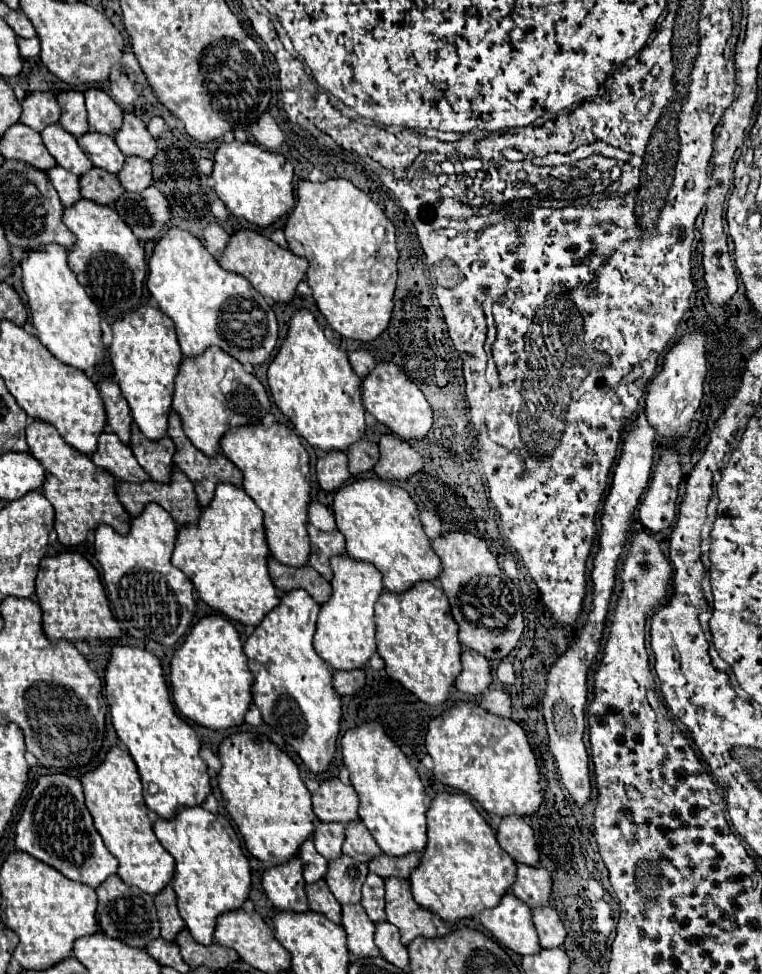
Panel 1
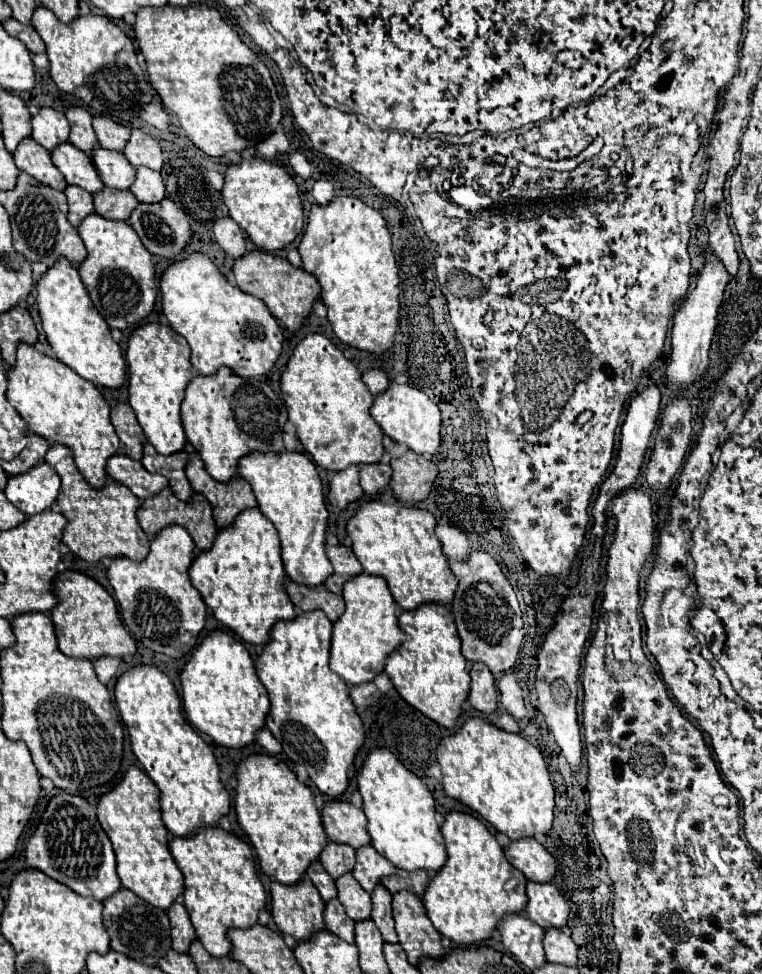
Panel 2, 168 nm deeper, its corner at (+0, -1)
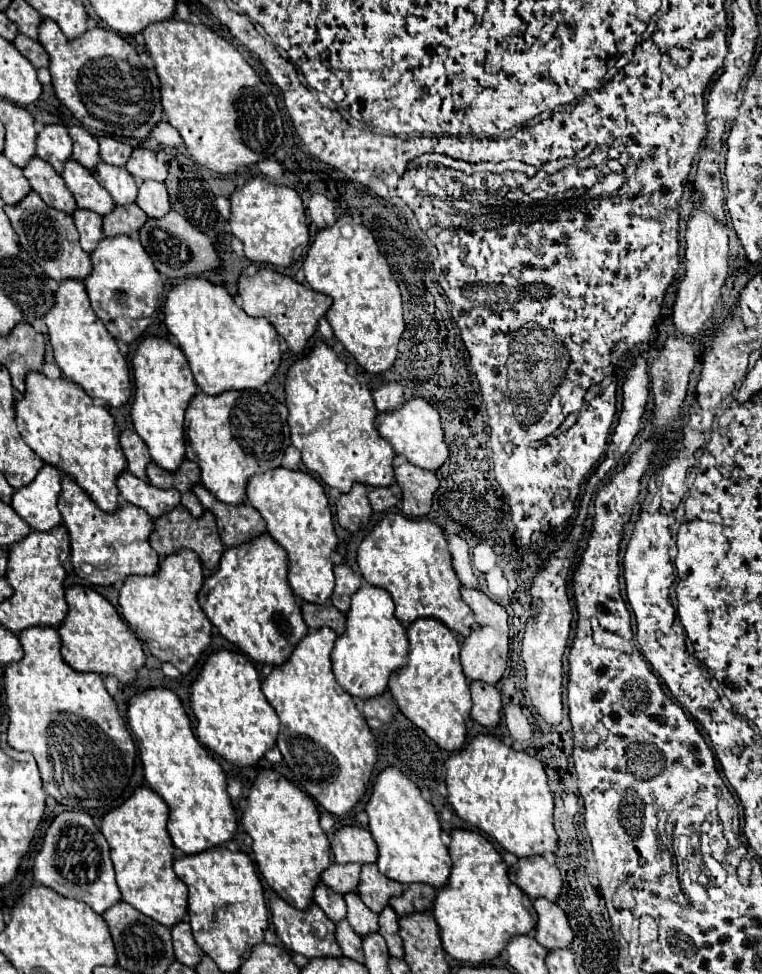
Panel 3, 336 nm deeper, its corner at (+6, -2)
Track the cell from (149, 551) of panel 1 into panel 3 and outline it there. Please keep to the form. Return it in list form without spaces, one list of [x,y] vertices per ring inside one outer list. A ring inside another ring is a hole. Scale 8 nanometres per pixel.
[[[176,549],[172,555],[166,555],[158,563],[158,571],[154,575],[130,575],[124,579],[120,587],[120,599],[118,599],[120,611],[128,627],[134,631],[134,635],[148,647],[148,651],[156,659],[170,661],[180,673],[188,673],[198,661],[200,653],[210,645],[212,625],[196,601],[196,593],[202,587],[202,581],[204,581],[204,573],[202,573],[202,563],[198,555],[192,549]]]

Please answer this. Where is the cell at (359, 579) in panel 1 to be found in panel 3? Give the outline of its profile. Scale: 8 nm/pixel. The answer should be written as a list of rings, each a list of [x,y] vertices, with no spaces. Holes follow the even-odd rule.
[[[360,587],[346,613],[346,631],[336,639],[332,649],[332,671],[338,685],[360,699],[380,695],[388,687],[390,673],[406,665],[406,653],[406,629],[394,615],[394,601],[390,593],[378,587]]]

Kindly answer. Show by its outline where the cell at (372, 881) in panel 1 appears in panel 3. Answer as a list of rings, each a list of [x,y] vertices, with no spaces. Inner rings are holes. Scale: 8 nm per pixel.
[[[386,907],[380,915],[378,915],[378,933],[386,939],[388,943],[388,951],[392,957],[402,957],[404,949],[402,949],[402,939],[398,935],[398,915],[394,913],[392,907]]]

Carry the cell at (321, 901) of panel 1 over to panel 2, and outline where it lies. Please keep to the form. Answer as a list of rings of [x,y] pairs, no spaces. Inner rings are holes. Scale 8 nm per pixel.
[[[330,900],[326,904],[326,912],[324,912],[324,922],[328,924],[328,930],[336,936],[340,936],[344,942],[354,944],[354,920],[346,914],[344,906],[340,904],[340,900]]]

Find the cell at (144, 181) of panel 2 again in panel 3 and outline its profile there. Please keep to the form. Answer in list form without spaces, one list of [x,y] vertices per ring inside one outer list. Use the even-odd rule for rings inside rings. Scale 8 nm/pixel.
[[[144,181],[144,183],[140,183],[136,205],[148,217],[164,217],[170,211],[168,193],[166,193],[164,183],[158,183],[158,181]]]

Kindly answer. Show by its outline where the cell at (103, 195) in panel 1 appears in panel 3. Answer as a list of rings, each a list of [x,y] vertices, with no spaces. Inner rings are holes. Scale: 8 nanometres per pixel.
[[[134,203],[114,205],[114,213],[108,213],[106,217],[102,217],[104,235],[106,237],[114,237],[114,235],[138,237],[138,229],[144,225],[146,217],[148,215]]]

